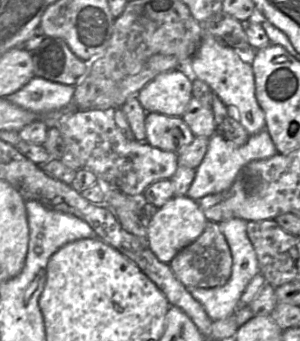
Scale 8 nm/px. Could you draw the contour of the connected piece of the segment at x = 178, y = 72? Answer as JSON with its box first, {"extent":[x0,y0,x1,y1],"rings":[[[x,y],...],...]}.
{"extent":[136,67,193,117],"rings":[[[184,67],[158,75],[136,97],[147,113],[182,117],[193,97],[192,83],[193,78]]]}

